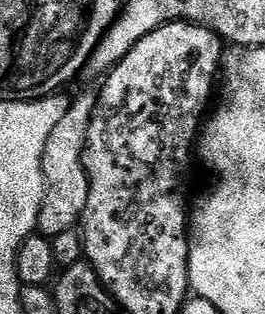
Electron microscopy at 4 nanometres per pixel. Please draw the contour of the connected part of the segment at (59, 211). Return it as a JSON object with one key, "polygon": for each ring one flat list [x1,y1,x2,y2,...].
{"polygon":[[87,91,74,96,69,105,69,113,61,117,61,122,49,133,43,154,43,176,47,182,45,197,41,201,38,234,53,237,57,233,72,230,82,220,85,201,89,201,89,177,83,164,83,150,87,144,87,134,91,118,95,116,97,95]]}

